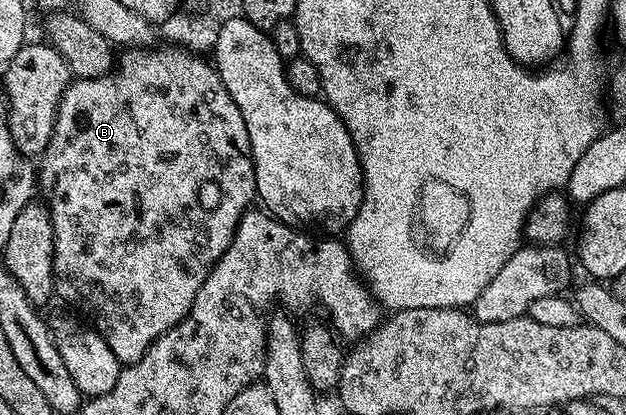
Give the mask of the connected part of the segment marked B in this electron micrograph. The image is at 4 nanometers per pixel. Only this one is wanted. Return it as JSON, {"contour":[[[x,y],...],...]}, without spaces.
{"contour":[[[174,44],[162,47],[163,50],[127,49],[123,53],[126,55],[117,59],[113,72],[101,74],[98,78],[75,77],[62,93],[56,112],[56,124],[52,128],[52,140],[46,151],[40,155],[39,162],[42,163],[37,163],[36,166],[37,189],[50,193],[48,209],[54,233],[55,295],[74,306],[83,306],[94,317],[93,329],[104,336],[108,348],[116,352],[119,362],[123,364],[141,360],[144,352],[148,352],[148,348],[157,338],[180,324],[180,320],[184,320],[184,316],[190,313],[196,300],[196,292],[200,292],[204,280],[208,280],[212,268],[220,260],[220,256],[224,256],[228,244],[232,244],[238,222],[251,209],[256,198],[256,172],[248,128],[244,128],[244,116],[240,116],[240,108],[236,108],[232,96],[228,96],[228,88],[224,88],[218,69],[214,67],[213,61],[207,60],[201,53],[194,53]]]}

